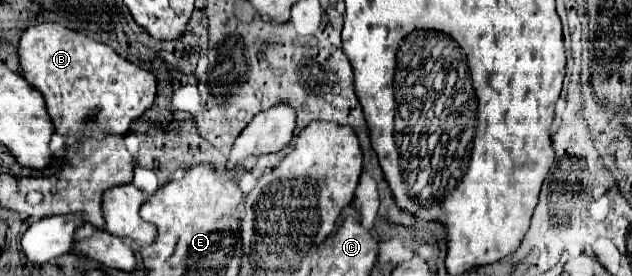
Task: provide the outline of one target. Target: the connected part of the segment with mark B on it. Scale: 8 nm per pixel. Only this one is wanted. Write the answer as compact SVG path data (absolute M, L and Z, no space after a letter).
M58 23L28 27L18 43L18 59L26 81L44 95L56 133L64 137L104 139L106 135L126 135L130 123L150 109L156 97L152 73L118 57L112 47Z

